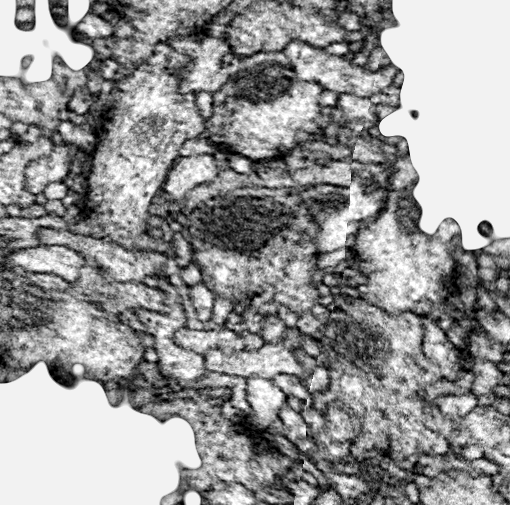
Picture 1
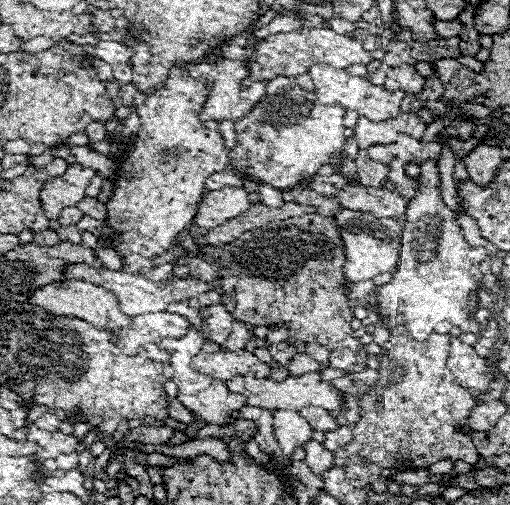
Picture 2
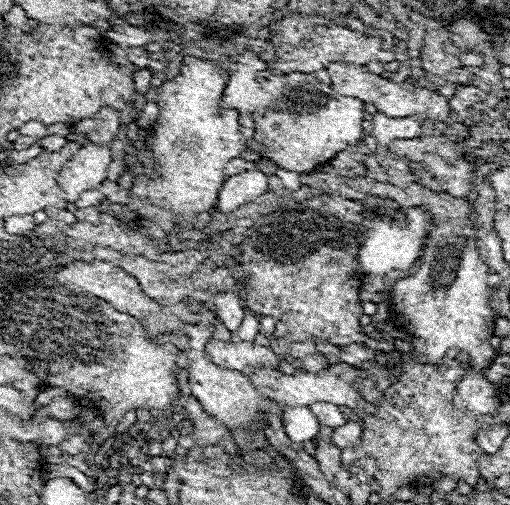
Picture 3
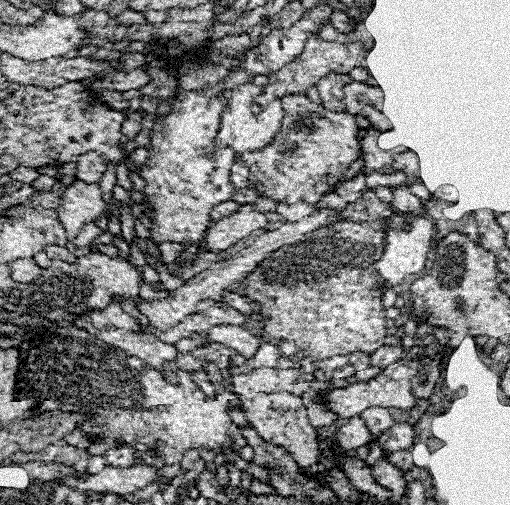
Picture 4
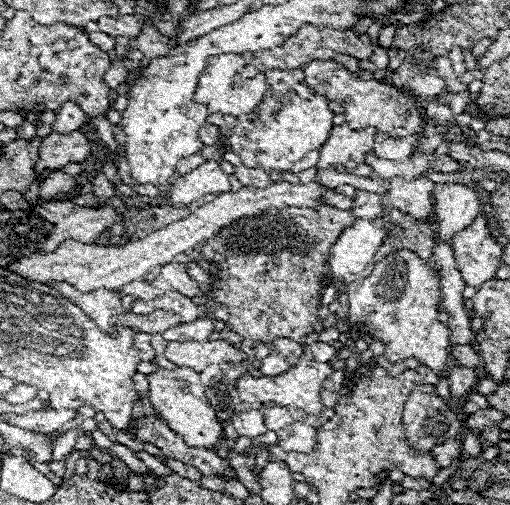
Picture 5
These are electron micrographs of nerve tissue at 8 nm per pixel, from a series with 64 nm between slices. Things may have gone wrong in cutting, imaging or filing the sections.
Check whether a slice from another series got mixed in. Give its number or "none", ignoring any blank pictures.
none

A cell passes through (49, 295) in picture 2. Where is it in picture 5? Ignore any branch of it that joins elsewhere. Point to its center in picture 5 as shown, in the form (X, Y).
(101, 305)

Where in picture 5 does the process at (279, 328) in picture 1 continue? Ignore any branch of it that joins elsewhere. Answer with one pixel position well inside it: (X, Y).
(275, 365)

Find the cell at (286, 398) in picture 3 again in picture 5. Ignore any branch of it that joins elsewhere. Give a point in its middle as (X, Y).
(301, 387)

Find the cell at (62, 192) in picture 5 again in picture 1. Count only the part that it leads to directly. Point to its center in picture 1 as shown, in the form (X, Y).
(55, 192)

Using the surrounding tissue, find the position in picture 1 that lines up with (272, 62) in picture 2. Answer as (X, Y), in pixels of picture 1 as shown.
(253, 39)

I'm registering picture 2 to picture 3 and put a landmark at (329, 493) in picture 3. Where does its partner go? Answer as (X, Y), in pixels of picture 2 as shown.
(320, 498)

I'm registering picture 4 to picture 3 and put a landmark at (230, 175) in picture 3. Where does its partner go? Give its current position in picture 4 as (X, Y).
(221, 219)

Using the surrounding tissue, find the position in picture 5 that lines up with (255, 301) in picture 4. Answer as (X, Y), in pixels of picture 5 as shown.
(204, 268)

